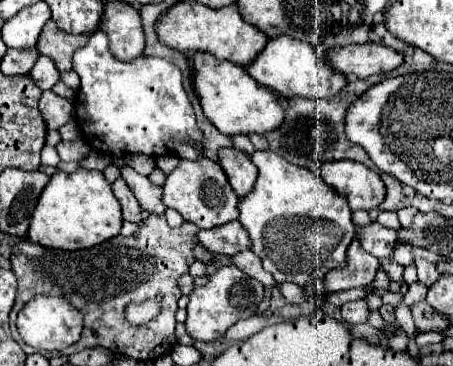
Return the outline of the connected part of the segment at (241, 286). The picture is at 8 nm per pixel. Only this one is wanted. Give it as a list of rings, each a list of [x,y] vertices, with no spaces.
[[[220,266],[204,286],[196,286],[190,294],[190,302],[186,306],[186,330],[194,340],[200,342],[214,342],[216,338],[224,336],[226,330],[242,318],[254,316],[256,308],[264,298],[264,286],[248,276],[238,266]]]

